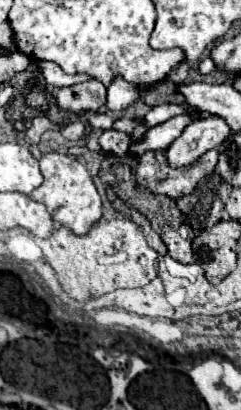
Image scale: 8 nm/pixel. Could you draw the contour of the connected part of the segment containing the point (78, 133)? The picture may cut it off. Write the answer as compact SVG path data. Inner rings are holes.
M78 120L78 122L72 122L72 124L68 124L66 128L62 128L62 136L66 138L66 140L80 140L82 136L84 136L84 132L86 132L86 126L84 126L84 122L82 120Z

